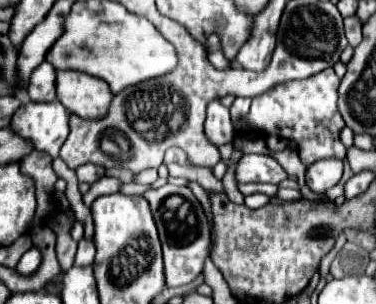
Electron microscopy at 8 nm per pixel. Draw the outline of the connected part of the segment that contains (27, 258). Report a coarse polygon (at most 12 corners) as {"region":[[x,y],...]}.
{"region":[[37,246],[21,256],[17,270],[31,268],[35,272],[43,258],[41,250]]}

